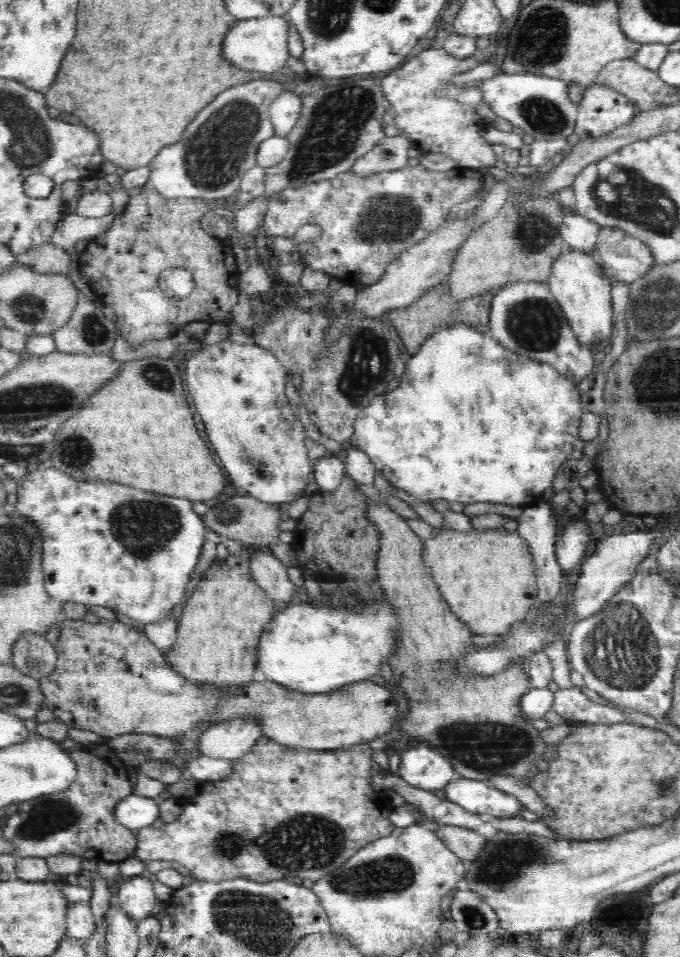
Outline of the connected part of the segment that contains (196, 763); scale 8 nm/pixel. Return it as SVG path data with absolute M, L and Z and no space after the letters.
M199 756L186 761L180 770L183 778L194 778L203 783L228 778L234 772L234 767L231 760Z

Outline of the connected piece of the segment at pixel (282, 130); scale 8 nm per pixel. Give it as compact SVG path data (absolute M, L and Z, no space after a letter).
M297 90L284 91L272 102L269 116L275 134L286 137L301 116L303 100Z

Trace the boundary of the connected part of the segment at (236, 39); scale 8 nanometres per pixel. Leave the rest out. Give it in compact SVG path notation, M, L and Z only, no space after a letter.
M274 15L264 18L237 20L226 34L223 46L223 59L230 61L239 70L254 74L278 75L278 70L287 67L290 58L288 51L288 16Z

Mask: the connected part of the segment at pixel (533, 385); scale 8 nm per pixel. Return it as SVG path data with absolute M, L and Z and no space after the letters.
M451 322L440 326L420 345L419 351L407 361L399 386L391 392L375 396L356 417L349 443L364 451L372 464L382 471L384 478L392 486L402 488L420 502L443 498L448 502L460 502L464 506L473 502L491 502L525 507L536 504L541 500L543 492L549 486L552 487L556 470L566 462L567 456L574 450L575 440L579 438L582 412L584 412L584 407L580 391L570 379L558 373L554 367L517 355L490 336L488 327L480 330L472 325Z

